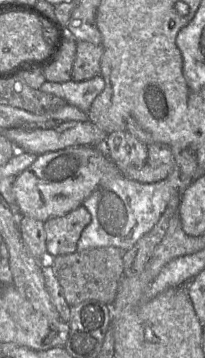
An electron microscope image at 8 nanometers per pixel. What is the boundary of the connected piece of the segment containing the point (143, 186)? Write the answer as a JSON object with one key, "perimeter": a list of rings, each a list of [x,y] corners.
{"perimeter":[[[175,162],[170,174],[155,183],[140,183],[126,179],[122,175],[104,177],[99,186],[81,204],[90,213],[91,220],[80,235],[77,251],[107,246],[122,251],[130,249],[155,226],[175,192],[181,194],[182,191],[183,181]]]}

